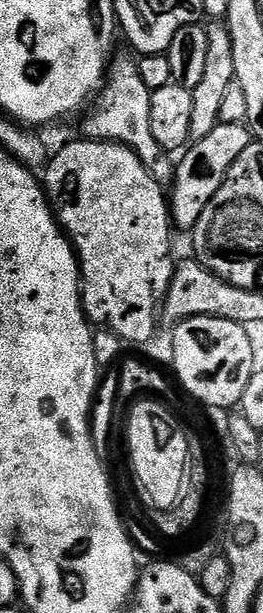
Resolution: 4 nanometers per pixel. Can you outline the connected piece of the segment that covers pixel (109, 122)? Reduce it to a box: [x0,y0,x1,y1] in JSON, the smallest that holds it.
[81,57,175,186]

